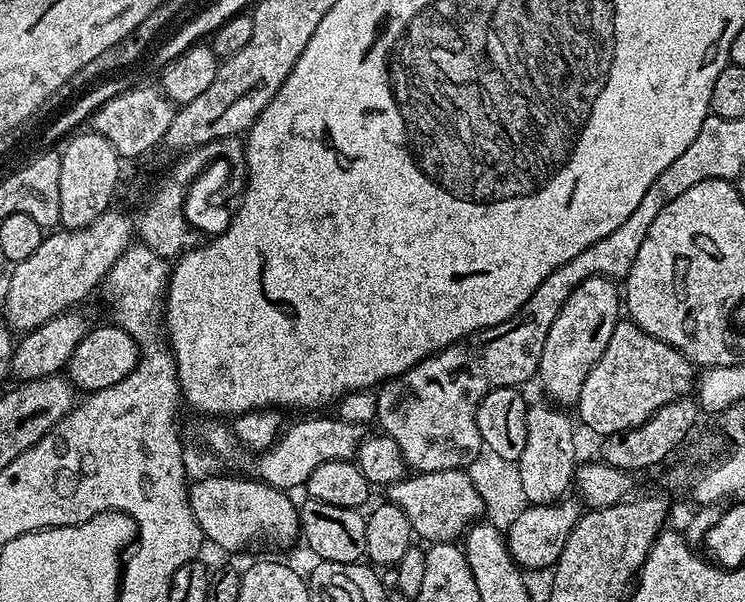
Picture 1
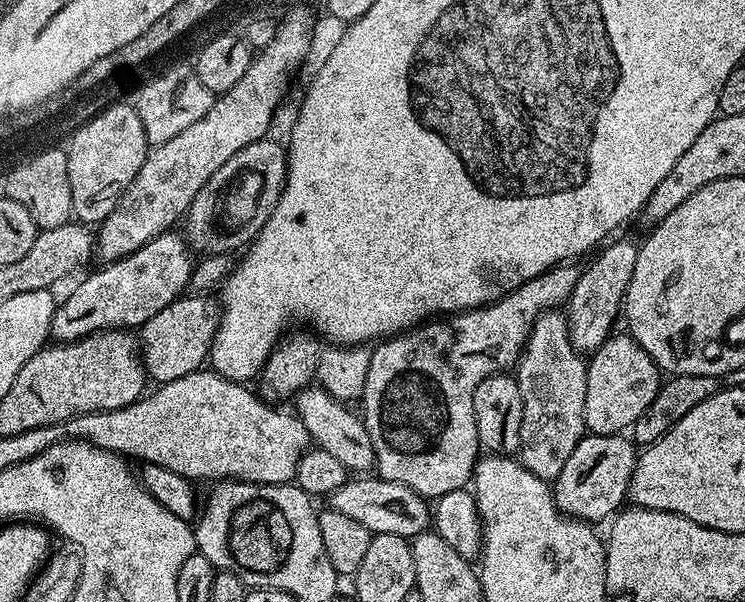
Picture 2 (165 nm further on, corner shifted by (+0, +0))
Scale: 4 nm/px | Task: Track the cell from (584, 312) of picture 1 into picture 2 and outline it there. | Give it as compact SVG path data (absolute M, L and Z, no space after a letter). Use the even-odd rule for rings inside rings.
M613 239L607 246L599 249L596 261L581 271L578 282L572 291L572 297L566 305L568 318L568 337L581 354L591 354L608 341L613 335L616 316L621 315L624 307L624 295L630 286L630 274L634 274L636 261L635 243L628 240ZM613 243L613 244L612 244ZM612 244L612 245L611 245ZM609 247L609 248L608 248Z

